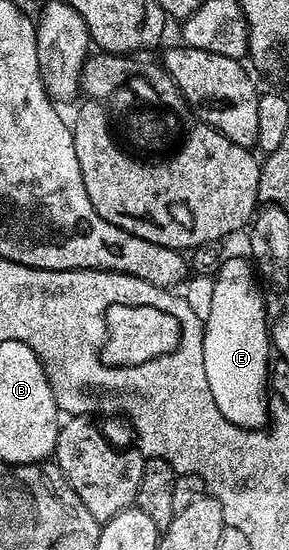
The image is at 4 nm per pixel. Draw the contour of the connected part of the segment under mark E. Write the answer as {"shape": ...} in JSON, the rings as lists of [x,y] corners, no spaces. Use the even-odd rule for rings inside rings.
{"shape":[[[226,256],[215,274],[209,317],[203,321],[204,370],[215,407],[223,411],[225,419],[244,429],[265,429],[270,422],[268,374],[273,348],[266,298],[260,288],[250,258]]]}

